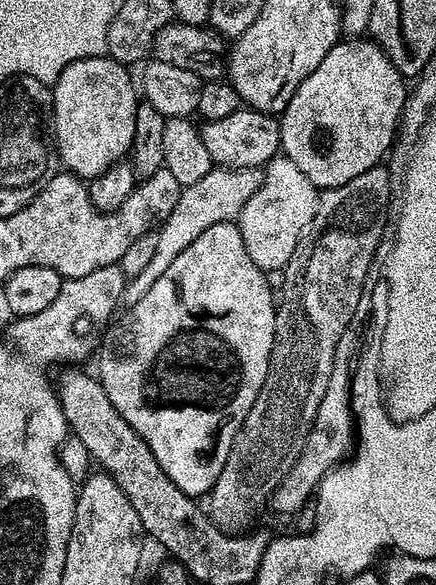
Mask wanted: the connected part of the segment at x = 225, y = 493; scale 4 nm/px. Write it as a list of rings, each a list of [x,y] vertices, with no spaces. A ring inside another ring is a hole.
[[[386,166],[364,170],[364,174],[352,178],[352,182],[327,188],[319,195],[314,221],[310,223],[302,243],[298,245],[298,253],[286,263],[281,277],[282,292],[280,288],[280,299],[274,313],[274,341],[268,378],[264,378],[264,386],[260,394],[256,394],[256,402],[252,402],[248,418],[244,418],[232,442],[232,450],[228,450],[220,478],[216,478],[208,493],[208,515],[223,532],[245,533],[251,527],[249,524],[257,518],[262,504],[266,506],[271,503],[271,496],[280,486],[281,479],[296,465],[301,452],[305,450],[306,439],[314,428],[320,402],[324,399],[329,378],[332,377],[337,343],[356,314],[360,292],[367,286],[366,275],[380,242],[387,235],[391,207],[390,169]]]

